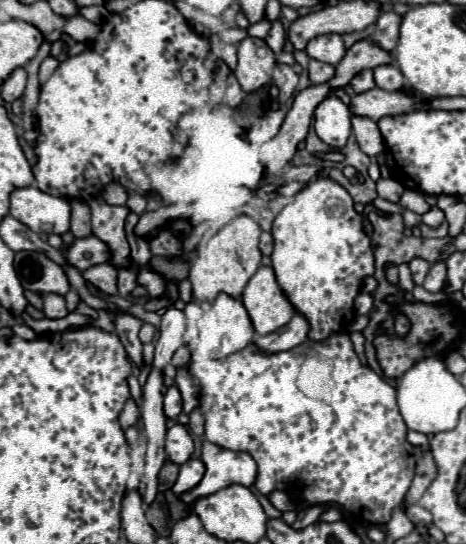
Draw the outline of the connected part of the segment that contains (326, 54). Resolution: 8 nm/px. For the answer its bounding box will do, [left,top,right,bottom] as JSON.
[307,33,345,65]

